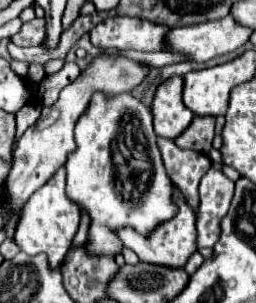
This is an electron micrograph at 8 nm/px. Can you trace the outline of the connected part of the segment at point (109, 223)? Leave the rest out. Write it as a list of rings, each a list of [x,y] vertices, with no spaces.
[[[94,93],[90,107],[86,107],[82,119],[76,123],[74,135],[76,151],[72,151],[66,161],[66,193],[74,203],[88,209],[92,217],[88,233],[90,253],[114,257],[122,251],[122,243],[114,235],[114,229],[130,225],[146,235],[158,223],[176,215],[178,207],[170,199],[172,181],[166,175],[156,147],[150,105],[144,105],[132,93]]]

